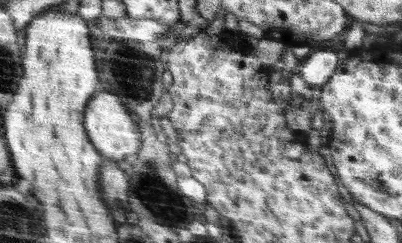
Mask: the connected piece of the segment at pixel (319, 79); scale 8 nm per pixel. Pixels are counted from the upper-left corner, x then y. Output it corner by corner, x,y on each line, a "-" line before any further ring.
319,50
309,53
300,62
300,76
308,86
323,85
329,81
338,68
341,54
334,50

